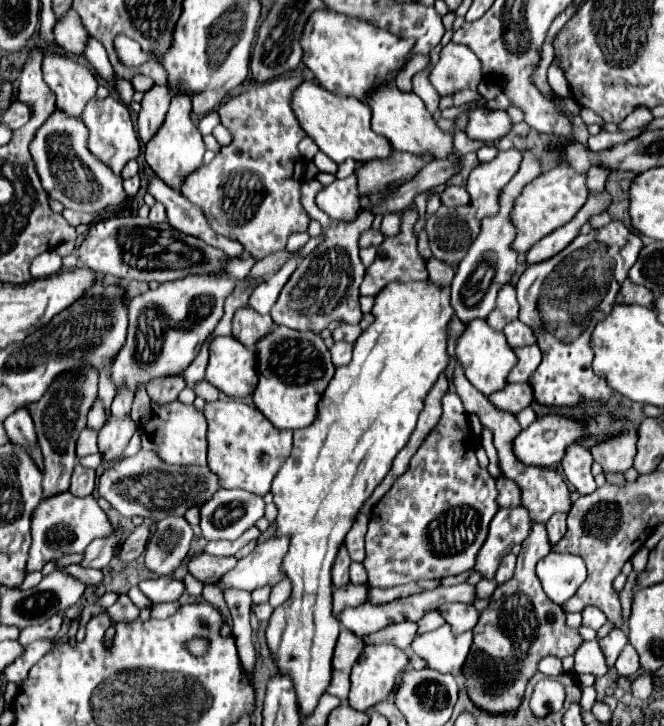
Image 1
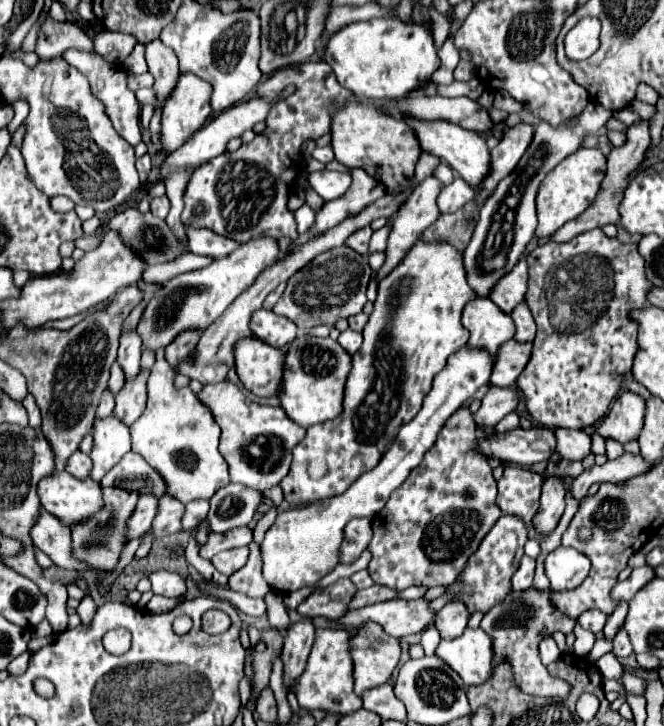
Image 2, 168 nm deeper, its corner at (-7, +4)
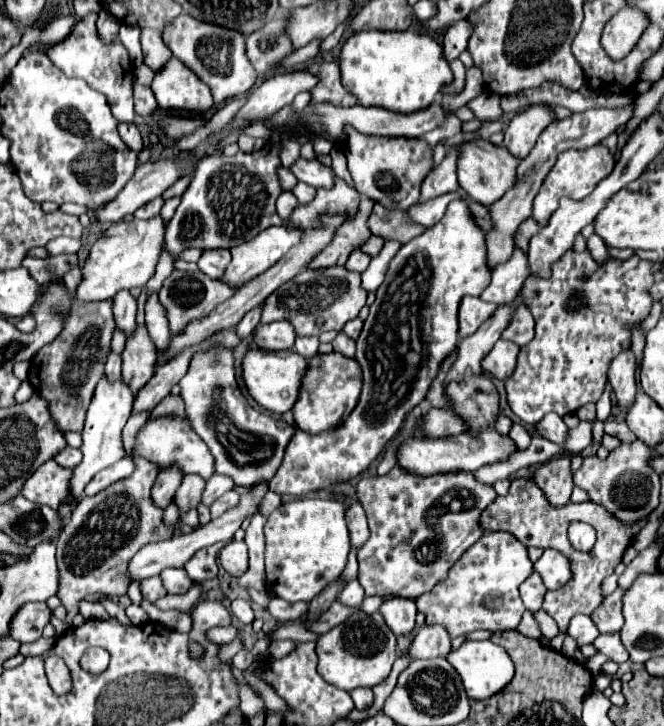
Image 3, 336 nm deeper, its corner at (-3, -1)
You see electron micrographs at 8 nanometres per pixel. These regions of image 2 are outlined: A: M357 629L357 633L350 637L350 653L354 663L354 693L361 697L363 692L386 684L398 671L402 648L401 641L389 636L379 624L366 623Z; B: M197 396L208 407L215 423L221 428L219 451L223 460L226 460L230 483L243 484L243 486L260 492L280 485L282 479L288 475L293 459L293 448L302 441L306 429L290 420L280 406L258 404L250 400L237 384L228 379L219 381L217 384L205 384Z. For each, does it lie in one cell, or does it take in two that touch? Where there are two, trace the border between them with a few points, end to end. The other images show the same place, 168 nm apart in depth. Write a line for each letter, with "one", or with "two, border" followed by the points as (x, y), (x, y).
A: one
B: one

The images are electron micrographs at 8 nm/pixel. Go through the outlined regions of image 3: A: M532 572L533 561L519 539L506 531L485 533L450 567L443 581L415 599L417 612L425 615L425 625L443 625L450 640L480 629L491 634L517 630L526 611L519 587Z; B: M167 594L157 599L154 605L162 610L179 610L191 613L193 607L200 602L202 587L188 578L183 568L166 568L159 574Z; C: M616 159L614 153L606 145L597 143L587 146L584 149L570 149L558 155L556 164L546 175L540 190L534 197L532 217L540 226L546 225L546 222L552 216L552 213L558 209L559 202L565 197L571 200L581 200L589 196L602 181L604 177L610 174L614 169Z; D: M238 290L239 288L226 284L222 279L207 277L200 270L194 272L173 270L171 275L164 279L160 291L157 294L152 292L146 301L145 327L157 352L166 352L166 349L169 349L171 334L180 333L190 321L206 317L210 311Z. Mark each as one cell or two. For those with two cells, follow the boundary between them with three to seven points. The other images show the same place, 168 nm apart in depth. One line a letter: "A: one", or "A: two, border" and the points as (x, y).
A: one
B: two, border (193, 582), (184, 592), (167, 593)
C: one
D: two, border (157, 294), (156, 296), (165, 309), (171, 333)

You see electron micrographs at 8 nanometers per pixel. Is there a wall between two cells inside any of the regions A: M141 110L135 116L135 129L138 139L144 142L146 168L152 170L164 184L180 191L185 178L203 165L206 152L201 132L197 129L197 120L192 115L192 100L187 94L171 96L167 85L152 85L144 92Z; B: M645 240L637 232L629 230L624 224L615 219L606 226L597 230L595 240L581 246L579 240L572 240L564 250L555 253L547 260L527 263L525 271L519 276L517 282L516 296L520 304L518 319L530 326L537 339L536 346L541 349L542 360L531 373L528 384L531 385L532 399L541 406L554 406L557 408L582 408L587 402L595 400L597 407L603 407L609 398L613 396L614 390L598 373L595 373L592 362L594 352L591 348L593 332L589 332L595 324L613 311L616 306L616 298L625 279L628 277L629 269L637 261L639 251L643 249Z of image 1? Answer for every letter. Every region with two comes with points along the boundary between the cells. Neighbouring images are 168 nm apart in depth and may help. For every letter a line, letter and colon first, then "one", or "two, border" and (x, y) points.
A: two, border (172, 96), (164, 118), (145, 143)
B: one

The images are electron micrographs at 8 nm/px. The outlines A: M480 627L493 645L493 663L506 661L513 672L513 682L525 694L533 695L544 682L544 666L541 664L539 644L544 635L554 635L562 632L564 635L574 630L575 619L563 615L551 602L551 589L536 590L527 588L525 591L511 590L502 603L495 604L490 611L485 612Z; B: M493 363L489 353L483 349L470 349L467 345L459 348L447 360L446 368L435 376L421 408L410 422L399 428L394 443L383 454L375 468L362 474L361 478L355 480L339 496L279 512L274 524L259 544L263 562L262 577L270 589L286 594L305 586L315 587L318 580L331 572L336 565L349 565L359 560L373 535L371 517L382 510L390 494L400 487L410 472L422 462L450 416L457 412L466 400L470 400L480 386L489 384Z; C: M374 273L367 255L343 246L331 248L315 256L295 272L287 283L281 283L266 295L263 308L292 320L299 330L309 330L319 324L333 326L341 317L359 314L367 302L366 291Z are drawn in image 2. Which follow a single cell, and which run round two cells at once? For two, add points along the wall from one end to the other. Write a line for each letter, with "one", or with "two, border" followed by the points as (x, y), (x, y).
A: one
B: two, border (370, 517), (354, 517), (343, 528), (337, 552), (339, 564)
C: two, border (285, 283), (284, 289), (275, 302), (273, 309)

